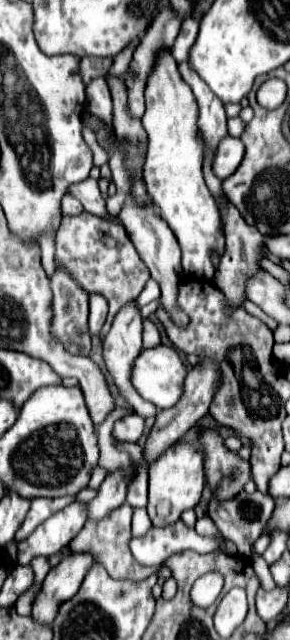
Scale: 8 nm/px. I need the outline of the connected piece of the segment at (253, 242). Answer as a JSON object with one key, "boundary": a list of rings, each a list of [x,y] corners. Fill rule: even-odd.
{"boundary":[[[227,203],[227,209],[223,211],[223,217],[225,217],[225,253],[221,255],[219,271],[217,271],[215,279],[213,279],[213,283],[215,283],[217,289],[223,291],[223,295],[225,295],[225,299],[227,299],[227,305],[229,305],[229,307],[239,307],[241,299],[245,299],[245,291],[243,291],[245,279],[251,277],[253,273],[257,273],[257,271],[261,269],[261,267],[257,265],[257,261],[259,261],[259,257],[261,257],[261,251],[259,251],[259,249],[261,249],[263,239],[261,239],[261,235],[259,235],[253,227],[249,227],[249,225],[241,219],[239,211],[237,211],[231,203]]]}

